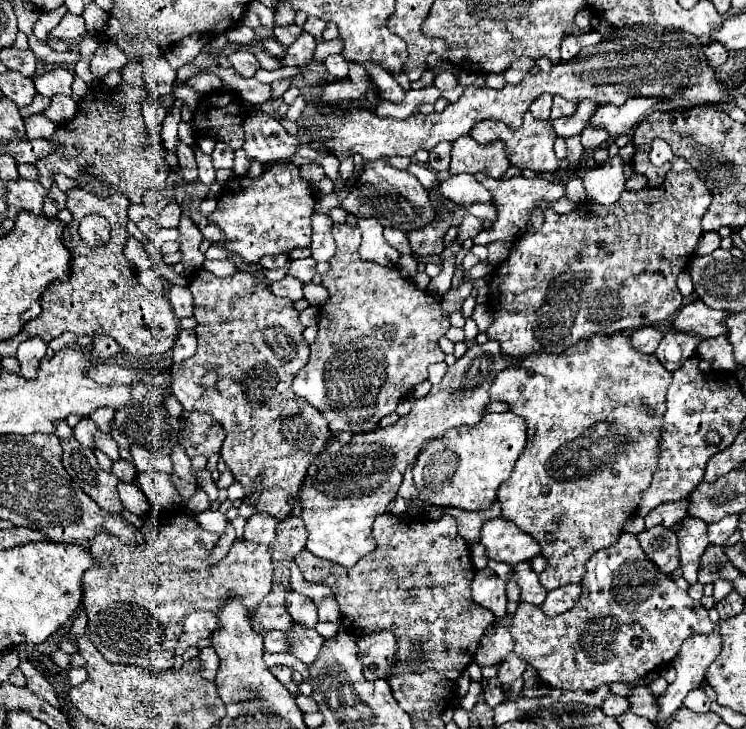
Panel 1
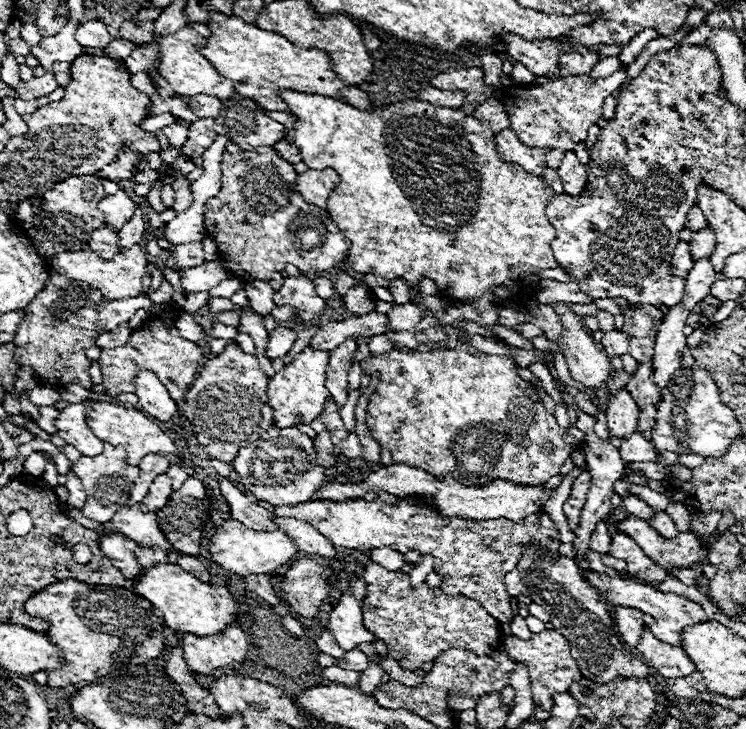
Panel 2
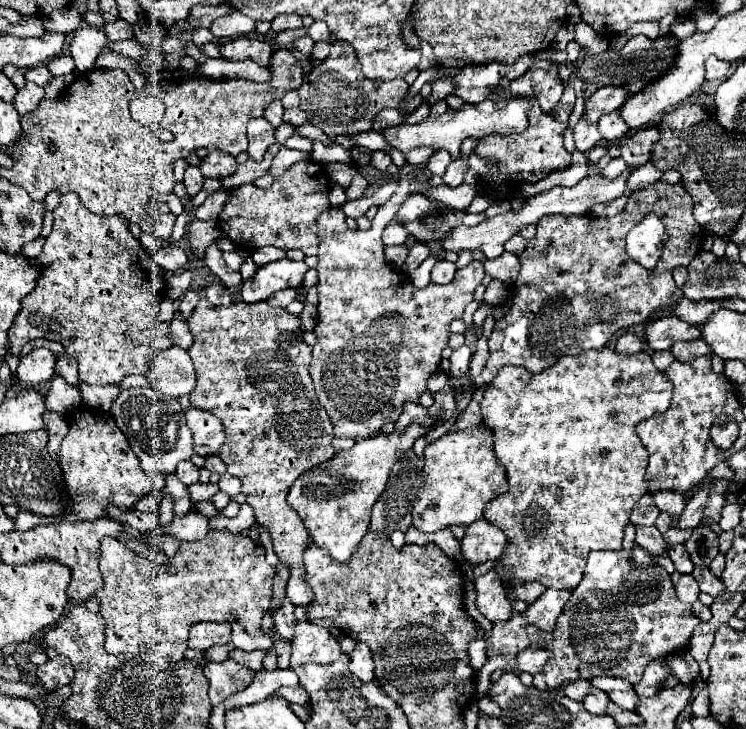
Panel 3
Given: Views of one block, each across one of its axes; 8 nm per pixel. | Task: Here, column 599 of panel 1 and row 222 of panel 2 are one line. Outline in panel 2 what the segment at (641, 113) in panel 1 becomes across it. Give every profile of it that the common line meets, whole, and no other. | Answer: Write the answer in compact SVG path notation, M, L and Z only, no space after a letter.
M120 188L116 194L108 194L104 200L100 200L98 210L104 212L106 224L120 230L132 218L132 214L136 210L136 202L130 192Z

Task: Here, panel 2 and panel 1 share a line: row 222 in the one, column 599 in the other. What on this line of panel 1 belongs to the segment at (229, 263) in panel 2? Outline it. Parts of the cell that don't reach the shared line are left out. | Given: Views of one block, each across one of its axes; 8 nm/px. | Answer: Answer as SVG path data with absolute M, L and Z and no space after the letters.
M674 158L674 168L666 174L662 188L624 190L612 206L586 202L578 212L570 214L544 210L544 226L540 232L526 232L516 240L510 258L492 274L490 300L494 322L486 330L488 340L498 340L502 352L510 358L524 358L542 352L562 354L566 348L594 334L612 336L614 332L664 322L682 306L676 276L688 266L694 254L696 242L702 236L700 220L710 200L710 190L698 172L684 158Z

